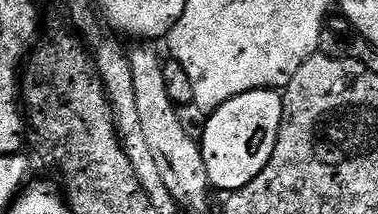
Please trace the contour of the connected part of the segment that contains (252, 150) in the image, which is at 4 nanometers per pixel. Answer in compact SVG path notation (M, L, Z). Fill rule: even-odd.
M258 88L245 94L237 94L237 98L229 98L215 112L206 117L207 125L203 128L201 135L201 147L205 158L205 170L207 177L211 179L212 189L223 191L223 194L230 194L249 186L261 170L269 162L273 154L273 146L279 137L279 127L281 126L281 114L283 113L283 97L278 91L270 88Z

